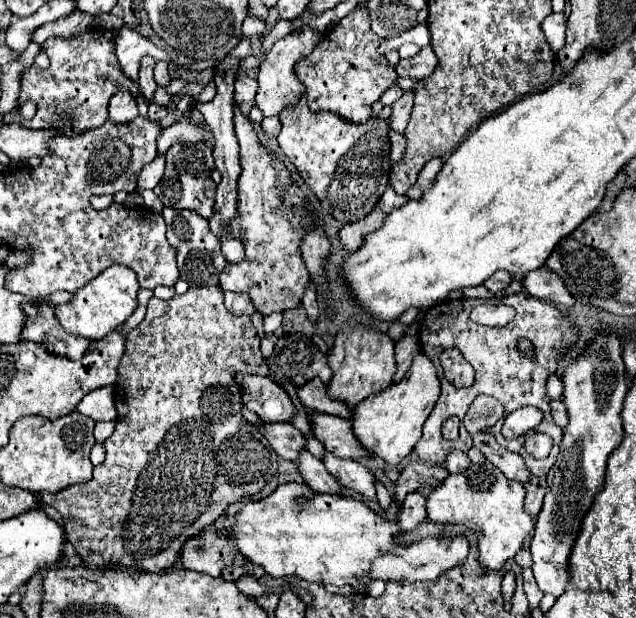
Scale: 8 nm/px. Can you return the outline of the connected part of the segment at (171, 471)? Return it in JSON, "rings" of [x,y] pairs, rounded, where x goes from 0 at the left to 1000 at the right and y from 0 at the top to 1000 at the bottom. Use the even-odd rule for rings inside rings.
{"rings":[[[308,463],[308,466],[296,466],[296,472],[289,476],[277,476],[267,485],[239,482],[233,489],[230,515],[198,544],[198,566],[186,592],[186,610],[181,621],[186,683],[182,683],[179,702],[170,712],[164,712],[164,728],[167,728],[164,751],[148,757],[148,770],[135,783],[110,786],[91,799],[75,799],[75,796],[63,799],[72,819],[88,822],[97,832],[97,838],[104,838],[101,854],[107,861],[107,874],[138,916],[160,919],[170,913],[192,913],[192,916],[208,916],[208,919],[220,919],[230,926],[252,926],[258,919],[267,919],[280,909],[292,874],[299,874],[302,867],[311,867],[321,854],[336,848],[336,841],[346,838],[349,828],[362,816],[384,812],[393,803],[406,799],[415,790],[418,777],[425,777],[434,767],[437,738],[425,728],[425,718],[412,712],[412,702],[399,693],[399,686],[387,683],[377,670],[381,638],[377,638],[374,621],[368,621],[371,602],[421,605],[421,592],[409,573],[409,550],[406,550],[403,531],[396,528],[393,511],[368,511],[365,505],[358,505],[352,495],[352,472],[343,463]]]}

